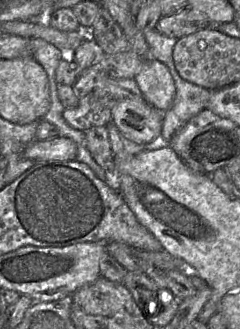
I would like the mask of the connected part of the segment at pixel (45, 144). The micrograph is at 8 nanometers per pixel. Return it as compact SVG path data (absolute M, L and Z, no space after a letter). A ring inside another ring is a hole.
M55 137L47 140L34 140L24 147L22 153L34 162L73 161L76 159L77 146L69 138Z

